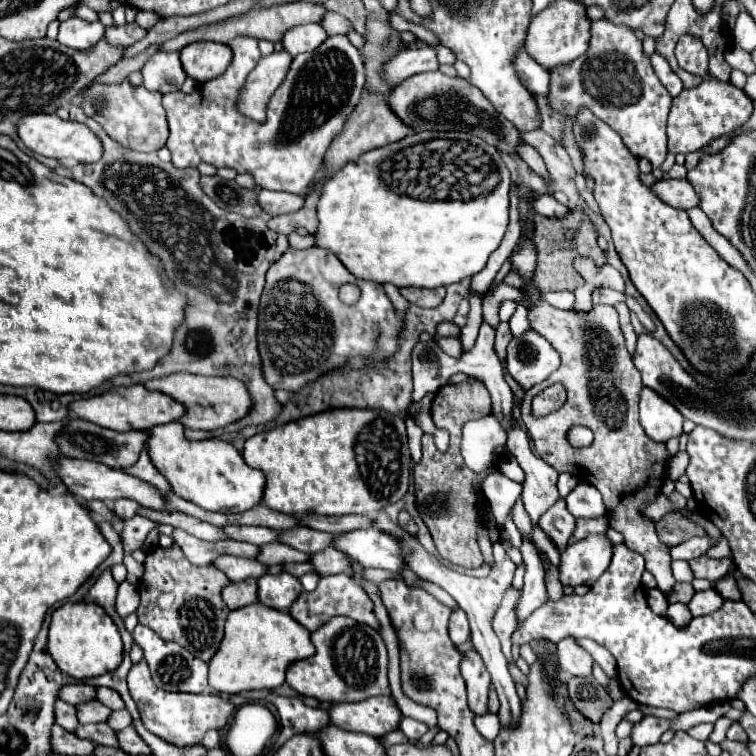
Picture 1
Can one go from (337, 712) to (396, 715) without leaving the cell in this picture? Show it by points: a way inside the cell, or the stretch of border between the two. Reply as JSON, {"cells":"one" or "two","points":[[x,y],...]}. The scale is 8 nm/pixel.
{"cells":"one","points":[[349,707],[373,703]]}

